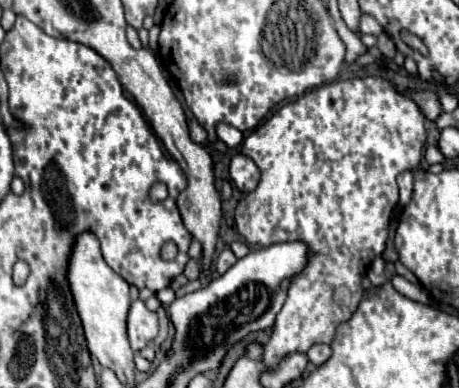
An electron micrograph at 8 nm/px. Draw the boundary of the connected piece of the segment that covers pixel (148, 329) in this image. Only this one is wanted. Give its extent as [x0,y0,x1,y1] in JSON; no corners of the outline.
[128,301,158,351]

